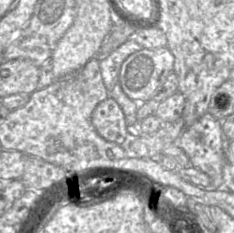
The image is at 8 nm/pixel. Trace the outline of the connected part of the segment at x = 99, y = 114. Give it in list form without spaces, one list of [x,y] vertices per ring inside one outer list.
[[[112,98],[99,103],[92,113],[92,125],[105,140],[119,145],[128,143],[128,126],[123,110]]]

